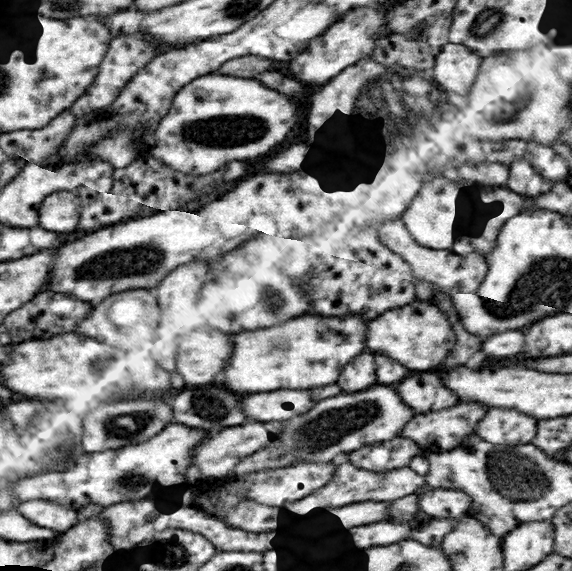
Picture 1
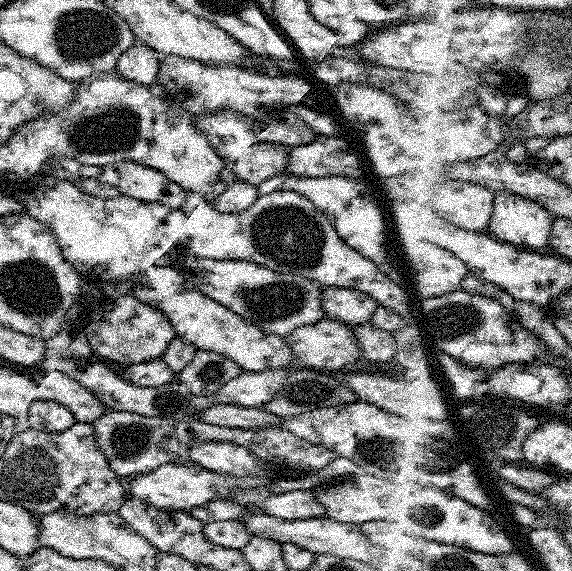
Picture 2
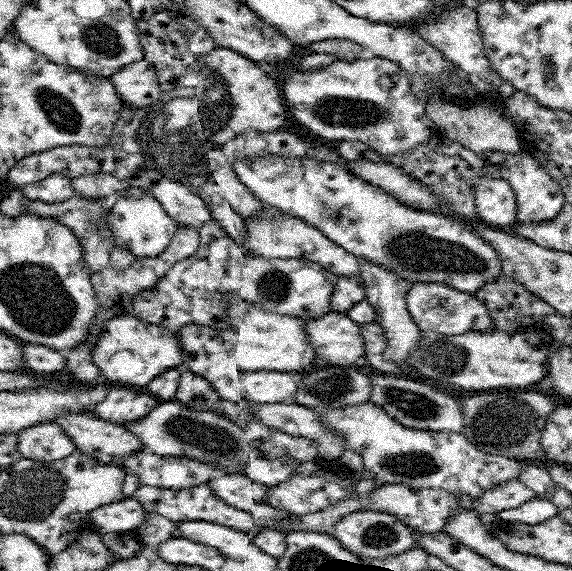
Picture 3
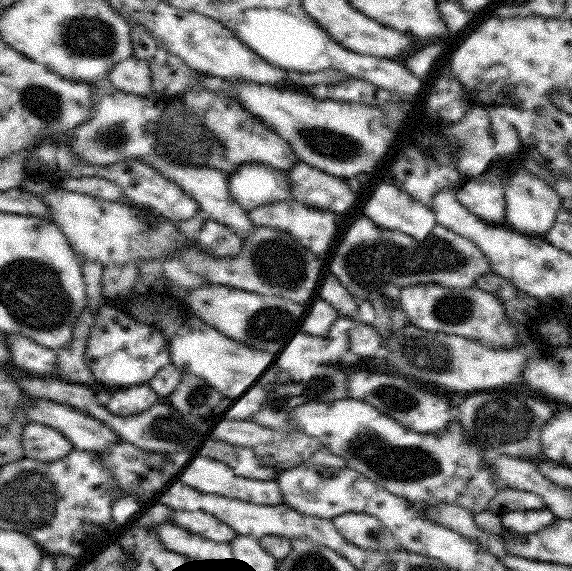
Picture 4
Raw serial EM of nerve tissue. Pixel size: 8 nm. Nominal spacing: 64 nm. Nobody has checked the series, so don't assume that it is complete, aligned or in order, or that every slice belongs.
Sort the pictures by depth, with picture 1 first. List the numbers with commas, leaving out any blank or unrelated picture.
1, 3, 4, 2

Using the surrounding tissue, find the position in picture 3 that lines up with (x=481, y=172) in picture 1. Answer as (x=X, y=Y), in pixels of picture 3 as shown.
(x=99, y=180)

